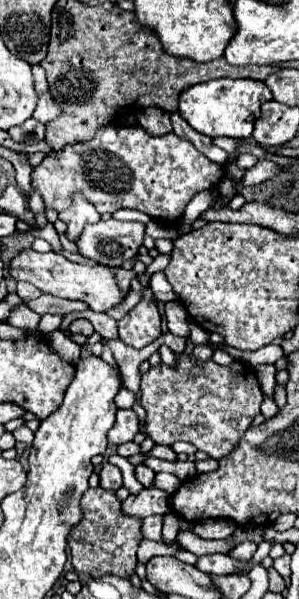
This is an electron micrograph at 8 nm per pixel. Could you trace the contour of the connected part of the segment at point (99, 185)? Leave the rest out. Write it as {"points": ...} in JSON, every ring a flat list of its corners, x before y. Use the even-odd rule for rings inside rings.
{"points":[[102,125,92,139,50,151,40,165,32,167,32,187,40,193,46,207,56,211,68,209,72,197,80,193,90,199,98,213,130,207,144,211,152,219,174,223,182,217,190,199,198,191,216,187,224,173,222,165,212,163,176,133,154,137,140,125]]}

